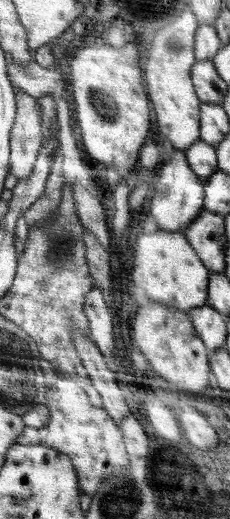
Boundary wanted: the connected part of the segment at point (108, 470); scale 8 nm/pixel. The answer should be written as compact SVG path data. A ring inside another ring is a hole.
M58 371L56 374L55 383L46 381L45 406L49 410L49 423L43 428L25 426L16 442L41 444L65 454L75 470L81 493L93 497L102 482L113 477L117 469L125 469L129 465L123 436L109 414L103 408L95 408L73 378Z

